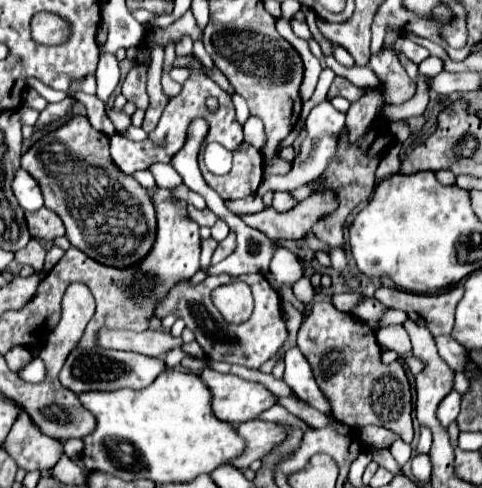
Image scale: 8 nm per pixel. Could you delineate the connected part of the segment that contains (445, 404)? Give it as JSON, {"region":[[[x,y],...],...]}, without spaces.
{"region":[[[452,390],[452,392],[440,402],[438,420],[442,422],[442,426],[448,426],[450,422],[456,420],[456,416],[458,416],[458,412],[460,412],[460,402],[462,402],[462,394],[458,394],[456,390]]]}

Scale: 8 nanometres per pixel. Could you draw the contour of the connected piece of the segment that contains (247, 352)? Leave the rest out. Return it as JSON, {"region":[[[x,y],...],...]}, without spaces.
{"region":[[[248,274],[248,284],[252,286],[252,294],[254,294],[254,314],[242,326],[230,326],[224,322],[224,318],[220,316],[220,312],[214,308],[210,300],[210,292],[216,286],[226,284],[230,280],[232,280],[230,276],[208,276],[198,286],[190,286],[186,280],[182,280],[160,302],[160,306],[156,308],[156,316],[164,318],[166,314],[176,312],[178,318],[184,318],[186,328],[190,328],[196,334],[196,342],[204,348],[208,358],[224,360],[230,364],[242,364],[246,368],[262,366],[266,360],[270,360],[278,352],[278,348],[284,344],[288,336],[286,320],[280,310],[280,296],[262,274]]]}

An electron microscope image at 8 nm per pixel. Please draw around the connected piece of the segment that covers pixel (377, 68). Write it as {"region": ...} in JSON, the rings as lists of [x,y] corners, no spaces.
{"region":[[[388,28],[382,52],[378,56],[372,56],[368,62],[372,72],[384,82],[384,100],[392,104],[402,104],[416,92],[416,84],[408,78],[398,60],[398,54],[394,52],[394,42],[398,40],[398,36],[400,34],[394,28]]]}

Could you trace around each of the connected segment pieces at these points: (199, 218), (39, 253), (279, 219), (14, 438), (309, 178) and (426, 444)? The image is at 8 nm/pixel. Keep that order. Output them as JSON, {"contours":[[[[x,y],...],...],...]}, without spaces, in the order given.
{"contours":[[[[188,204],[188,218],[190,220],[194,220],[198,226],[208,226],[208,228],[212,228],[220,218],[210,210],[210,208],[204,208],[204,210],[198,210],[198,208],[194,208],[192,204]]],[[[32,238],[26,248],[16,252],[16,262],[30,264],[34,270],[42,270],[44,258],[46,258],[46,250],[44,250],[44,246],[36,238]]],[[[326,190],[312,194],[288,212],[276,212],[274,208],[266,208],[258,214],[242,214],[240,218],[248,226],[262,230],[272,240],[302,240],[312,230],[312,226],[320,218],[332,214],[336,206],[336,192]]],[[[14,402],[14,406],[20,410],[20,418],[16,418],[10,434],[4,440],[6,450],[16,460],[16,464],[28,472],[54,468],[64,454],[64,444],[38,430],[38,426],[32,422],[28,412],[18,406],[18,402]]],[[[322,102],[322,104],[314,106],[308,120],[306,120],[306,136],[300,142],[300,150],[298,150],[296,158],[294,158],[295,150],[292,146],[286,147],[280,154],[283,159],[292,161],[290,172],[286,176],[264,176],[264,180],[258,188],[258,194],[262,196],[266,190],[274,190],[274,192],[288,190],[290,192],[302,184],[318,180],[322,176],[322,172],[328,168],[328,162],[336,154],[336,146],[338,146],[338,138],[340,138],[342,130],[344,130],[344,112],[338,112],[330,102]]],[[[420,428],[420,440],[418,440],[418,446],[414,450],[414,454],[426,454],[430,450],[430,444],[432,444],[432,434],[428,428]]]]}

